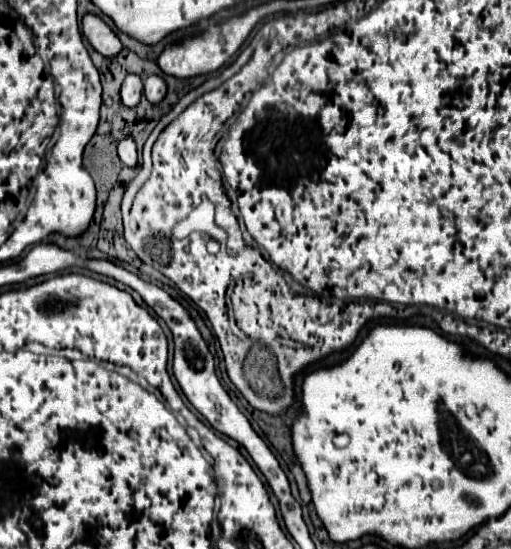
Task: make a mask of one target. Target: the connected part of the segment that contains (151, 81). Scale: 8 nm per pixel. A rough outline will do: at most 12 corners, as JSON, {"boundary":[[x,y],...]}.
{"boundary":[[161,74],[145,78],[145,96],[159,104],[167,92]]}

